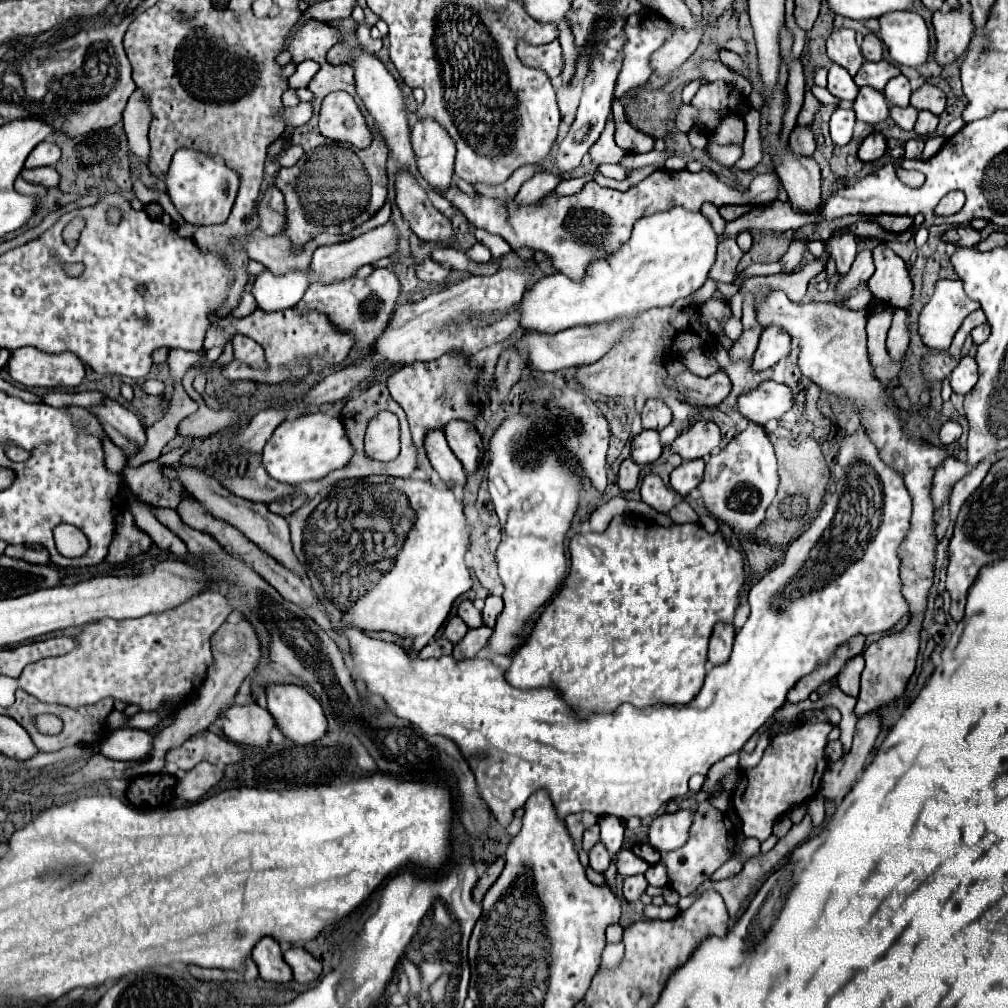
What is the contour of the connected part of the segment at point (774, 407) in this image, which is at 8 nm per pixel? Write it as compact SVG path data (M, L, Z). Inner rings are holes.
M767 380L759 384L757 390L743 394L737 406L745 418L757 424L767 424L769 420L779 420L793 408L793 394L789 386Z

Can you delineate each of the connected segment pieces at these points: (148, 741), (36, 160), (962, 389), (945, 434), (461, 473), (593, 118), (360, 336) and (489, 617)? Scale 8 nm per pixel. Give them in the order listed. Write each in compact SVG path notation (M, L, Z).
M125 728L115 730L105 744L101 746L101 754L113 760L141 760L149 756L153 746L153 736L145 730Z
M41 142L29 154L25 168L39 168L39 166L55 166L61 158L61 150L55 142Z
M963 356L957 368L951 372L951 388L957 394L967 394L977 384L977 362L971 356Z
M951 420L945 422L941 432L939 432L939 438L943 444L953 444L955 440L959 440L959 436L961 436L961 426L957 422L951 422Z
M429 430L425 436L425 450L427 450L427 458L431 462L431 466L437 470L437 474L449 484L461 484L465 486L465 470L459 464L457 456L451 452L443 430Z
M600 55L594 56L591 60L589 82L583 88L583 96L581 96L581 104L577 110L577 118L571 124L571 130L567 132L567 136L561 140L559 150L557 150L557 168L561 174L571 174L579 164L583 154L587 154L587 150L595 144L595 140L601 136L607 116L611 114L611 102L613 102L613 88L615 88L615 80L617 80L617 64L604 60Z
M373 270L371 276L359 280L359 278L347 278L347 280L335 280L335 282L321 282L321 280L315 280L309 284L305 296L301 298L301 302L297 304L297 308L301 310L321 310L325 312L341 330L349 330L355 334L355 340L363 346L373 346L373 342L377 340L377 336L383 332L391 312L393 312L393 306L397 302L397 296L399 296L399 282L397 282L397 276L391 272L391 270Z
M487 596L485 598L485 608L483 608L483 624L493 628L501 610L503 610L503 600L499 596Z

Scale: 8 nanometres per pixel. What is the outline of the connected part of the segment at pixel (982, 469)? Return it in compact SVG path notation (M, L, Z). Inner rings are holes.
M989 456L985 458L985 460L981 460L979 464L977 464L977 468L973 466L955 486L953 486L953 492L951 492L951 500L949 500L949 508L951 508L951 520L955 520L957 518L957 512L959 512L959 508L961 508L961 504L965 502L965 498L969 498L977 488L979 488L979 484L981 484L981 480L985 478L985 474L989 472L989 468L991 468L991 460L989 460Z

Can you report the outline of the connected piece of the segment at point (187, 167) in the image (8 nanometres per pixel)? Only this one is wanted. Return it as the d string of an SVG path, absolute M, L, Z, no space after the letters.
M181 148L171 160L165 184L171 202L185 218L185 222L195 226L207 226L221 224L229 216L239 190L239 176L231 168L227 168L221 158L205 156L193 148Z

